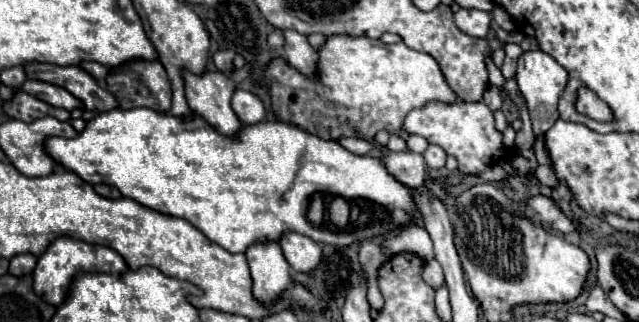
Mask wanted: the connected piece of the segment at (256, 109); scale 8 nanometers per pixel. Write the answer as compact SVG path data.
M236 89L232 95L232 109L244 125L254 125L254 123L260 123L264 119L262 101L250 91Z

